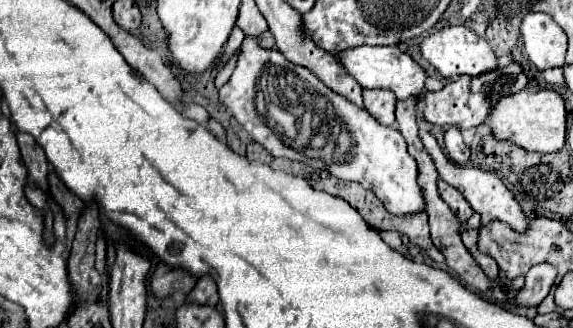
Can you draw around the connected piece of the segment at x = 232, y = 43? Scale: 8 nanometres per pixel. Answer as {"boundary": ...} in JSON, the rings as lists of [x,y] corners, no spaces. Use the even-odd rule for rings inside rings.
{"boundary":[[[234,27],[225,45],[224,53],[219,60],[217,67],[218,71],[223,68],[223,65],[225,65],[225,63],[227,63],[227,61],[231,58],[231,55],[235,52],[235,50],[241,46],[244,38],[245,35],[243,31],[241,31],[238,27]]]}

